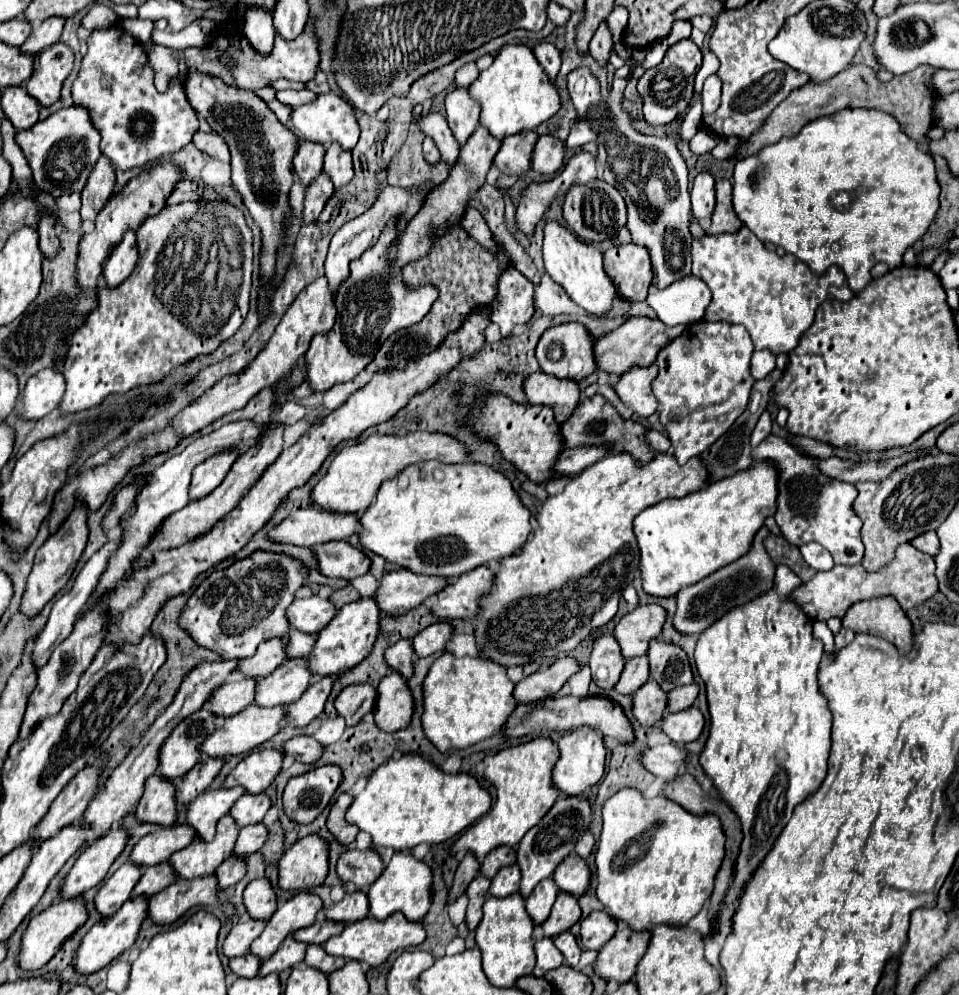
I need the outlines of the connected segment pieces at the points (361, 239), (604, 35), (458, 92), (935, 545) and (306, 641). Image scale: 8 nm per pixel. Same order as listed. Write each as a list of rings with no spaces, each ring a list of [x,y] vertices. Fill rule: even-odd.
[[[385,186],[375,204],[359,218],[347,222],[331,240],[331,246],[329,246],[329,254],[327,254],[327,262],[325,262],[325,276],[331,284],[331,290],[337,290],[341,286],[341,282],[349,276],[349,262],[355,260],[357,256],[361,256],[367,248],[371,248],[375,244],[375,240],[379,238],[381,230],[385,228],[385,224],[393,218],[393,216],[401,216],[401,224],[407,224],[415,214],[417,210],[423,206],[425,202],[425,196],[427,196],[427,190],[421,188],[421,190],[403,190],[403,188],[397,188],[397,186]]]
[[[603,22],[603,24],[597,28],[597,32],[595,32],[595,36],[593,36],[591,44],[589,44],[589,54],[591,54],[601,66],[605,66],[605,64],[609,64],[611,48],[613,48],[611,32],[609,32],[607,24]]]
[[[455,88],[447,94],[445,106],[449,128],[453,130],[457,142],[465,144],[479,124],[479,102],[469,96],[467,88]]]
[[[925,532],[921,536],[917,536],[913,542],[911,542],[917,550],[929,554],[929,556],[935,556],[939,552],[939,538],[935,532]]]
[[[291,628],[285,636],[287,640],[287,660],[293,660],[293,658],[301,658],[301,656],[307,656],[311,652],[311,646],[315,644],[315,636],[313,634],[303,634],[303,632],[297,632],[295,628]]]

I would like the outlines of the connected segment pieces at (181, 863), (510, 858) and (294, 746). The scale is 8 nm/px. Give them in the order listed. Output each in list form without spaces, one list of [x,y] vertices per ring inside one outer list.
[[[227,814],[217,824],[217,834],[213,842],[203,842],[195,838],[187,848],[175,852],[169,858],[169,866],[177,874],[177,878],[191,880],[199,876],[209,876],[215,872],[215,868],[227,860],[233,852],[233,844],[237,840],[239,828],[233,822],[233,818]]]
[[[499,846],[481,862],[479,874],[489,876],[489,880],[491,880],[497,874],[499,868],[511,866],[511,864],[515,864],[515,850],[509,848],[509,846]]]
[[[295,736],[283,744],[283,754],[291,756],[297,762],[313,764],[321,758],[323,746],[317,744],[313,736]]]

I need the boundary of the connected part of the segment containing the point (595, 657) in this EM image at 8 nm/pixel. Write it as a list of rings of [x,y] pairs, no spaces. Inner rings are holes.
[[[605,634],[593,642],[591,656],[589,656],[589,668],[591,668],[593,682],[599,688],[611,690],[623,672],[623,664],[625,664],[625,660],[623,660],[623,656],[619,652],[619,644],[615,642],[613,636]]]

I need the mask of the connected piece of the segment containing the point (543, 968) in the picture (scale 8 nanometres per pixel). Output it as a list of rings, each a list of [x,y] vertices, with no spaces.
[[[551,938],[535,942],[535,956],[537,956],[537,966],[533,970],[535,976],[545,976],[545,972],[559,968],[563,964],[563,954],[555,948]]]

